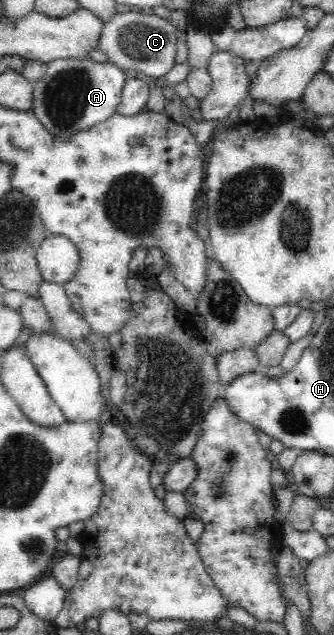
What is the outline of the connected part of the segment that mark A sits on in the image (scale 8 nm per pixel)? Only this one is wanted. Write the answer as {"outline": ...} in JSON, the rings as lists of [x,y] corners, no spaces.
{"outline":[[[60,59],[47,64],[45,75],[33,85],[30,110],[54,139],[70,139],[72,135],[88,131],[116,113],[127,77],[114,63]]]}

